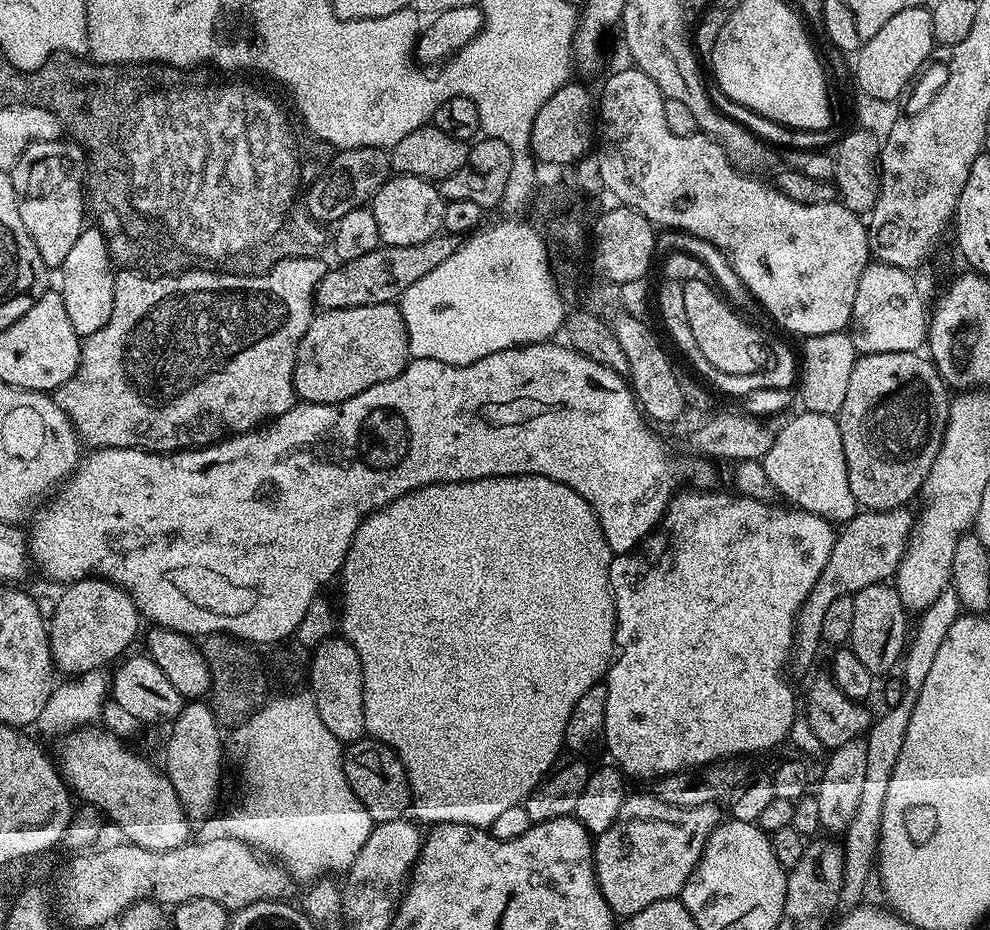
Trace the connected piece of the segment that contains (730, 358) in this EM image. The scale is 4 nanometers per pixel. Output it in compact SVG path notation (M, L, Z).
M686 281L682 290L684 304L686 306L686 318L690 322L690 334L694 334L694 342L698 350L702 350L702 358L710 362L718 370L735 376L749 376L755 372L763 372L770 363L770 348L764 345L760 332L752 324L747 324L730 305L725 297L713 285L706 281Z

